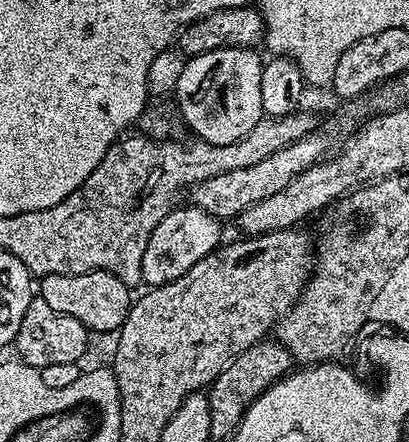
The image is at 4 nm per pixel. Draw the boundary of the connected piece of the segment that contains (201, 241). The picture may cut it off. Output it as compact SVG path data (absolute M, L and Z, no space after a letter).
M173 208L172 212L166 215L166 219L162 219L162 223L158 223L158 227L154 227L154 235L150 235L150 243L146 243L146 251L142 254L142 275L145 286L169 285L171 281L177 281L182 275L186 275L186 271L190 271L190 267L194 267L194 263L201 261L207 253L213 252L221 244L221 222L217 218L212 217L204 209L180 208Z

